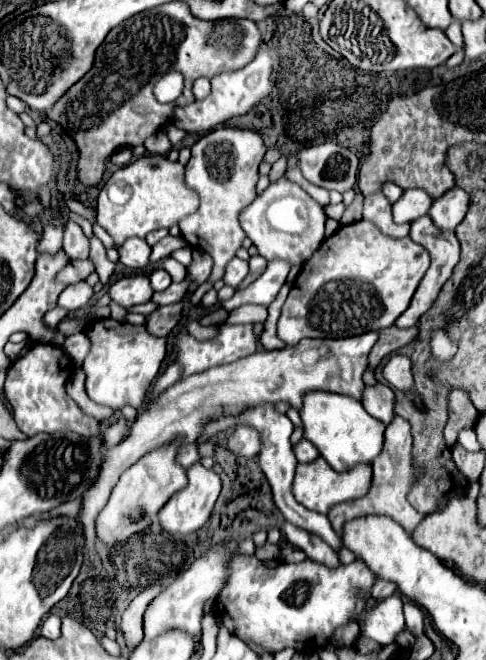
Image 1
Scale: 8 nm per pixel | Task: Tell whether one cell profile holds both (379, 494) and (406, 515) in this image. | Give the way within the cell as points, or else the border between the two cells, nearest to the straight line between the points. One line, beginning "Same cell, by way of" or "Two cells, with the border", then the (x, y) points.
Same cell, by way of (404, 515)

